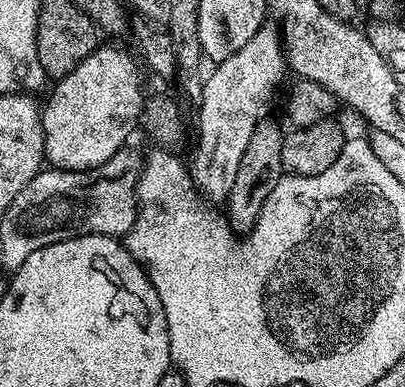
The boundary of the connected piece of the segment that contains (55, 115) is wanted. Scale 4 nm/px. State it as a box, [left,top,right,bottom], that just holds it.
[41,44,145,172]

